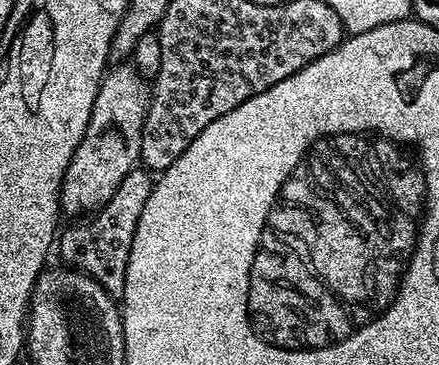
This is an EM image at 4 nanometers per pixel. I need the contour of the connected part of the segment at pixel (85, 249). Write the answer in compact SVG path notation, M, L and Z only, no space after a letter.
M138 166L123 178L119 190L111 194L111 198L92 213L88 218L78 219L69 229L59 236L59 252L66 265L86 272L107 294L119 298L123 294L123 286L127 278L127 258L131 258L131 242L135 238L135 226L139 226L139 214L143 214L143 206L147 206L147 198L151 194L155 180L144 167Z

